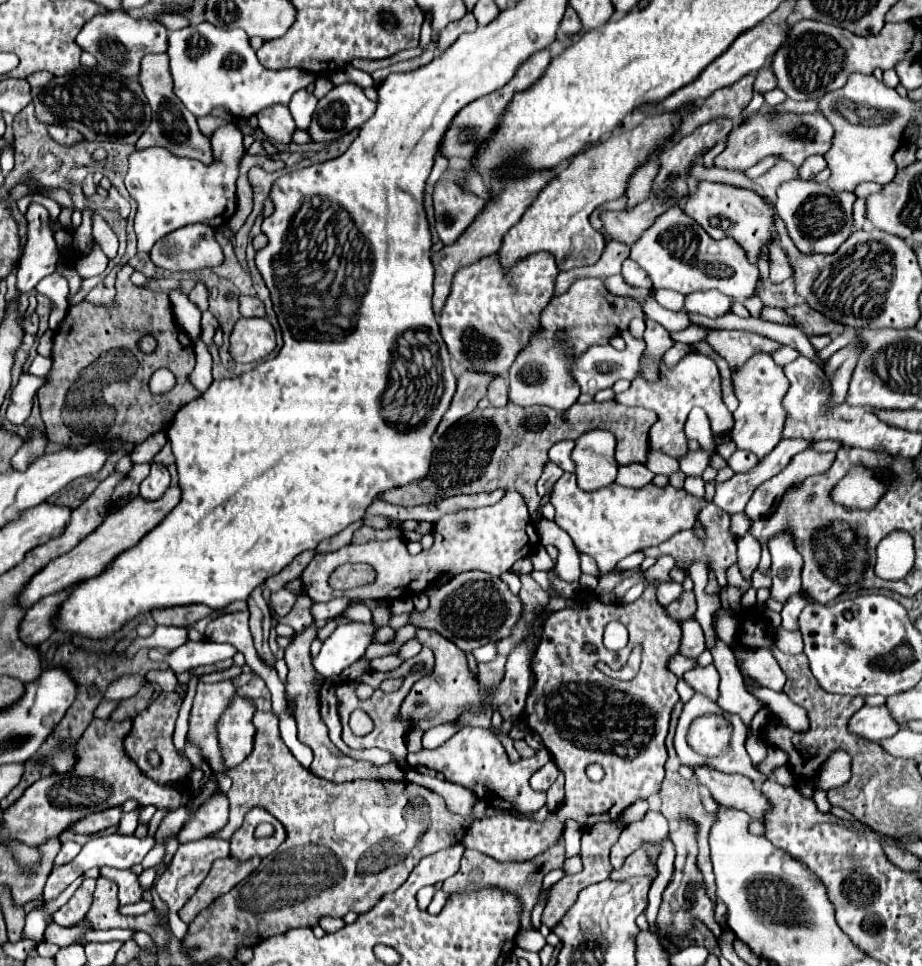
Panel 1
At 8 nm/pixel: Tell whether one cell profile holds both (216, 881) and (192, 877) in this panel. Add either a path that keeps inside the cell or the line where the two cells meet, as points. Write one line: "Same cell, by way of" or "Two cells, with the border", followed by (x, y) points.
Two cells, with the border (188, 924), (180, 919), (178, 911), (190, 900), (190, 897), (194, 896), (198, 887), (208, 876), (214, 861), (229, 856)

